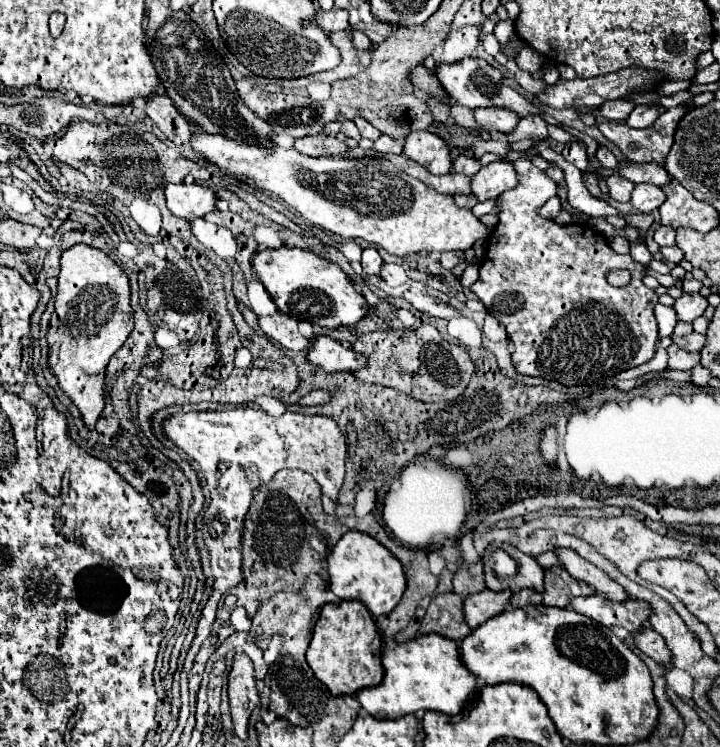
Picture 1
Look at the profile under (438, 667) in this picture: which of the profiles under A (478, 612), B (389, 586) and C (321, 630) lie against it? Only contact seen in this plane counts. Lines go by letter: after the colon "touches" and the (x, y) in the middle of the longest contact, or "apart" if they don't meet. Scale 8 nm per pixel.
A: apart
B: apart
C: touches (380, 681)

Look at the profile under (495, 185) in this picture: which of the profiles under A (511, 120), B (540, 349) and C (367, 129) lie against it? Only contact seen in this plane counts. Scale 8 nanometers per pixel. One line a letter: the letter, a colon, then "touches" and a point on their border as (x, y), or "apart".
A: apart
B: touches (516, 183)
C: apart

